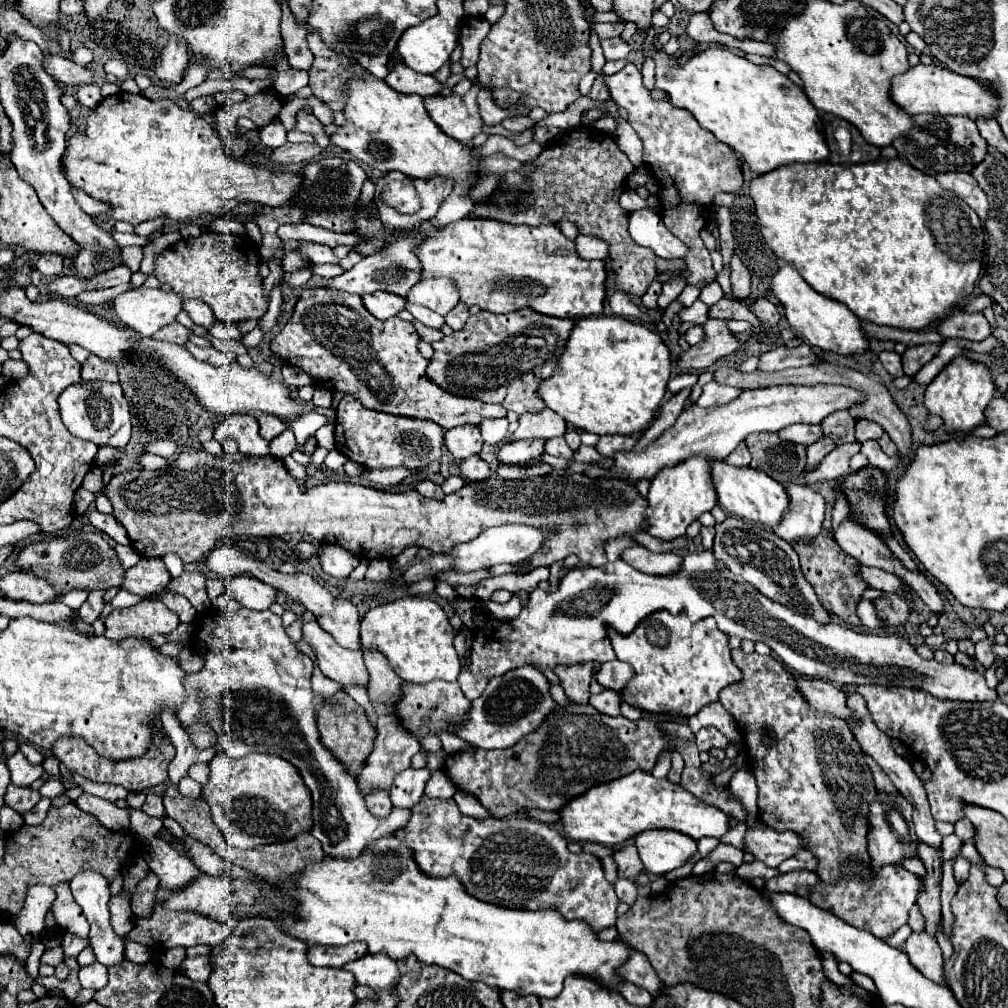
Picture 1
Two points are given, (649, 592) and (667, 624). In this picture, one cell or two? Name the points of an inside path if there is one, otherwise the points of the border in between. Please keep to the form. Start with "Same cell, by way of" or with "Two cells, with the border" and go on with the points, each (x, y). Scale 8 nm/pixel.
Two cells, with the border (628, 635), (633, 633), (634, 629), (648, 615), (656, 611), (668, 611), (672, 615), (685, 613), (693, 624), (702, 619), (707, 619)

